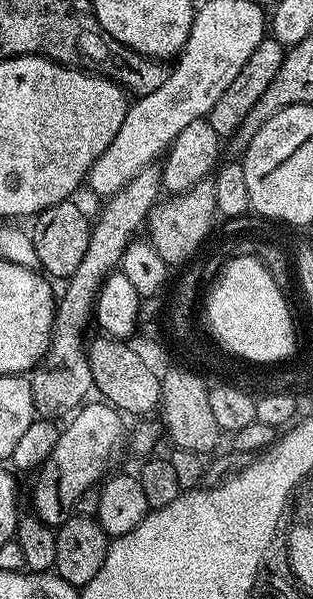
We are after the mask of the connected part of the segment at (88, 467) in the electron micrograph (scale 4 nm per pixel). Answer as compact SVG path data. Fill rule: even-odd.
M104 400L96 401L82 405L68 419L70 422L58 433L51 456L36 475L38 478L33 486L33 506L37 509L38 516L50 528L62 526L67 519L74 517L79 496L83 496L87 488L97 486L106 477L105 469L120 456L121 449L123 451L126 449L127 426L125 430L124 422L126 419L116 406L111 406Z

